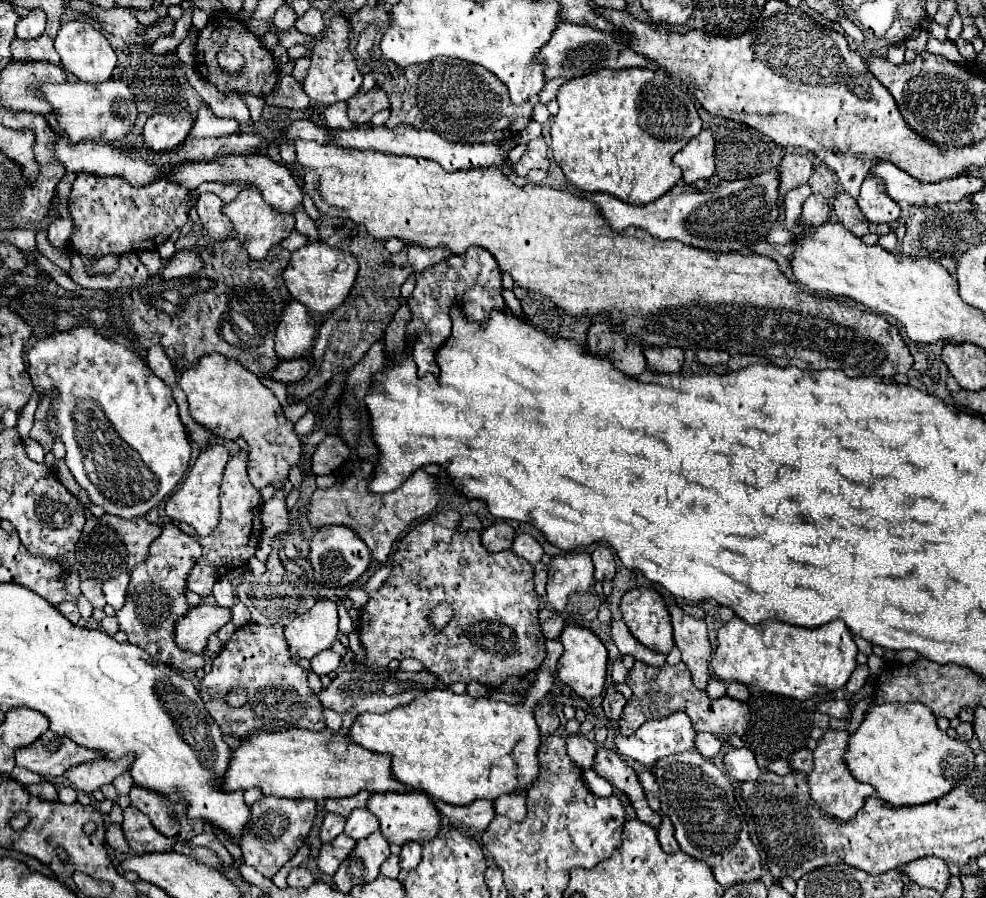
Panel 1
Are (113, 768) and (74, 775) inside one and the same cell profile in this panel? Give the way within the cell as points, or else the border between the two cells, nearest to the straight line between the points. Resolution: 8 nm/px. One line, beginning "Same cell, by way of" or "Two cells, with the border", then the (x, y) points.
Same cell, by way of (107, 765), (96, 773)

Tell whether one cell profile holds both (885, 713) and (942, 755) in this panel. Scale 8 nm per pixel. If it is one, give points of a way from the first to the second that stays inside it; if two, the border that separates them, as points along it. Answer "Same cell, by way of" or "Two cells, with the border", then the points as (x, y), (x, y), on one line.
Same cell, by way of (941, 752)

